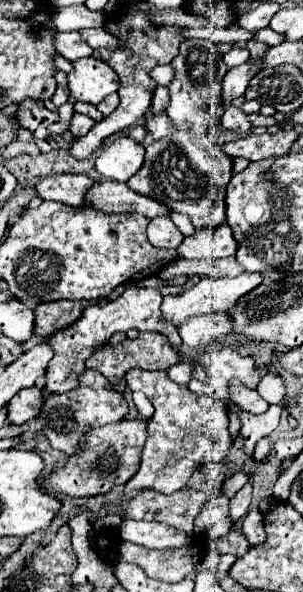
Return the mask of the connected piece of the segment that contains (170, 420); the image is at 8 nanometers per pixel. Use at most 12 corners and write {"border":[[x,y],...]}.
{"border":[[129,370],[155,406],[125,496],[173,494],[233,436],[223,400],[165,370]]}

